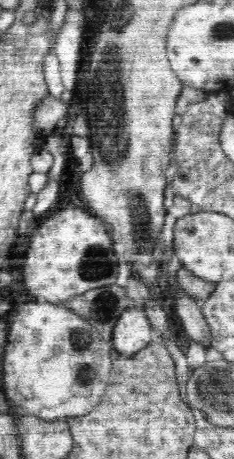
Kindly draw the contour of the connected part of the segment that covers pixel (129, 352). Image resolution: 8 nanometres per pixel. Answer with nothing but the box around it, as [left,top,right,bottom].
[111,307,156,356]

